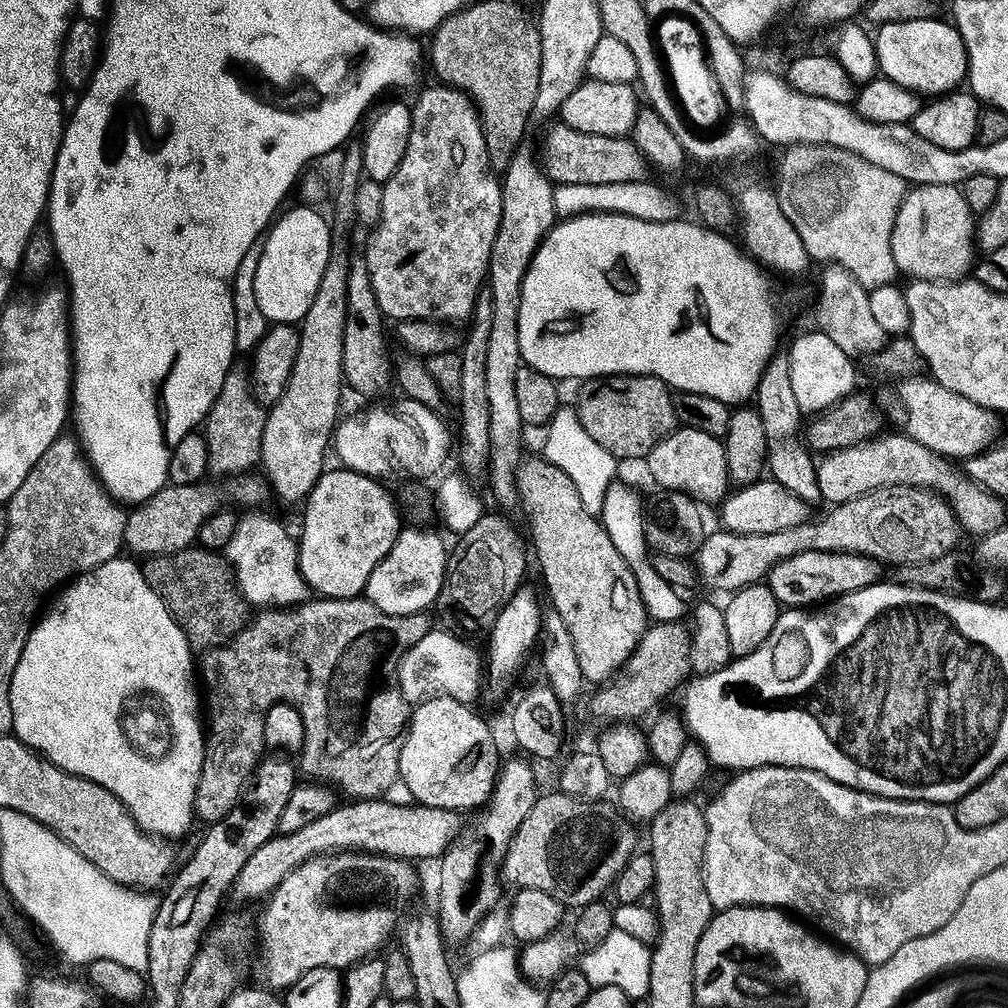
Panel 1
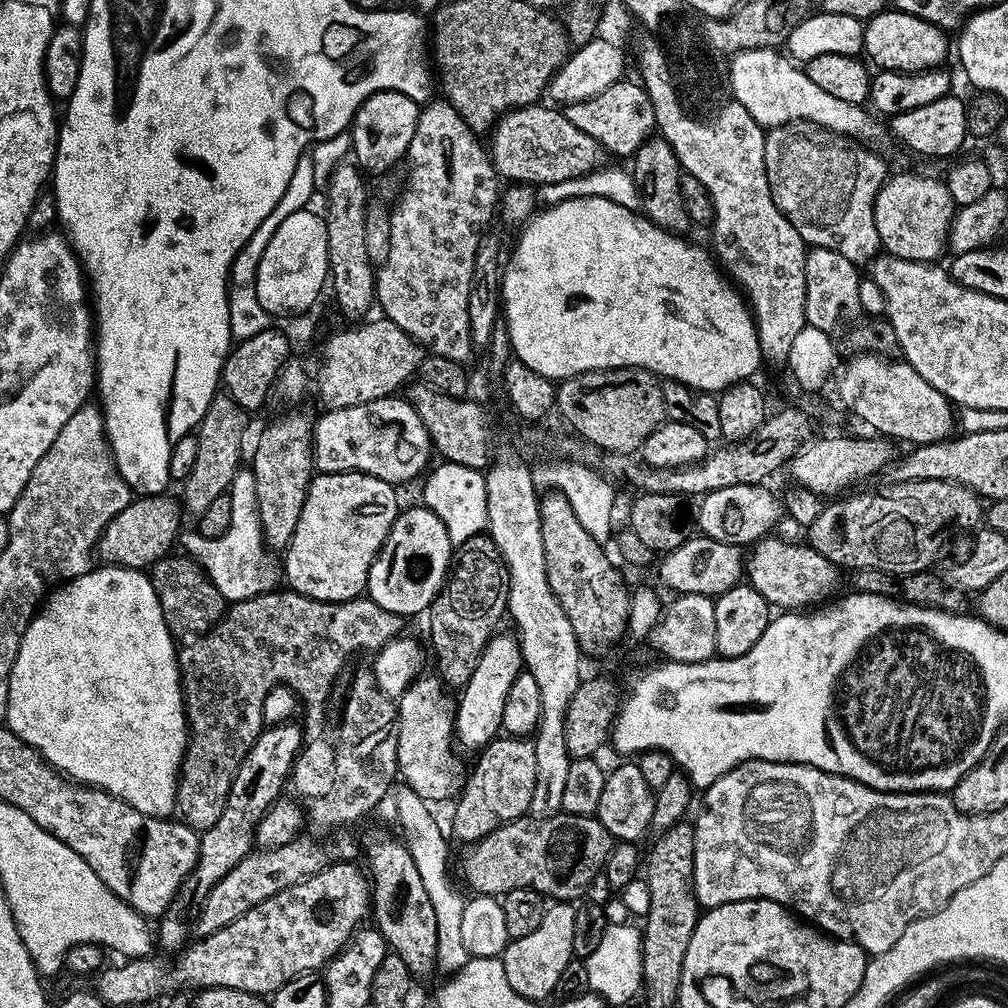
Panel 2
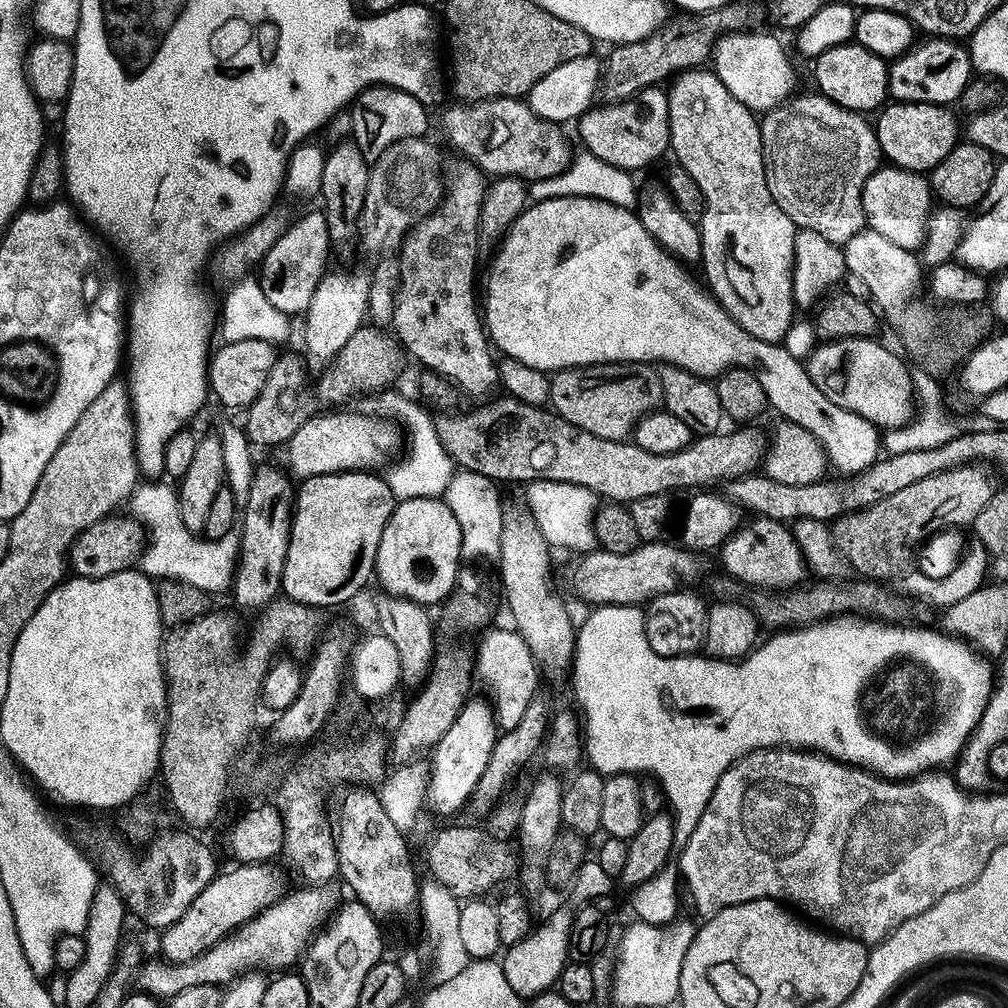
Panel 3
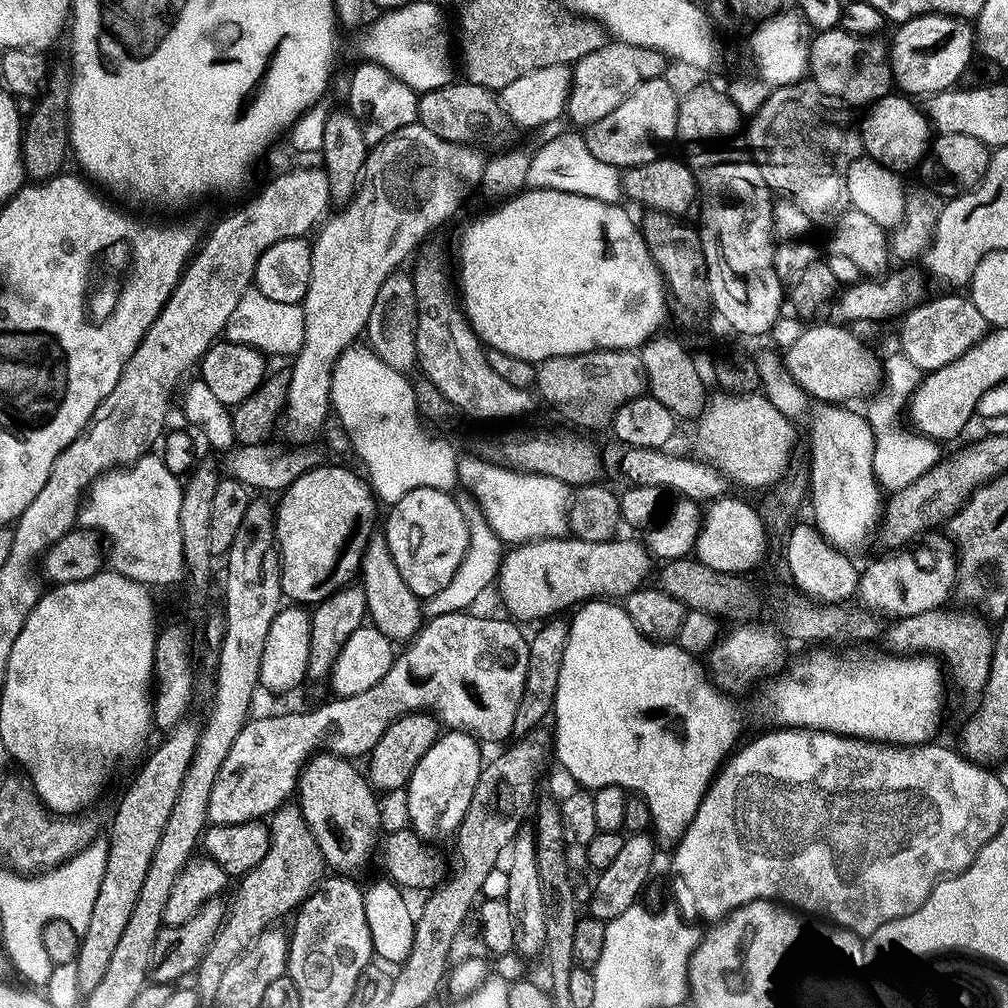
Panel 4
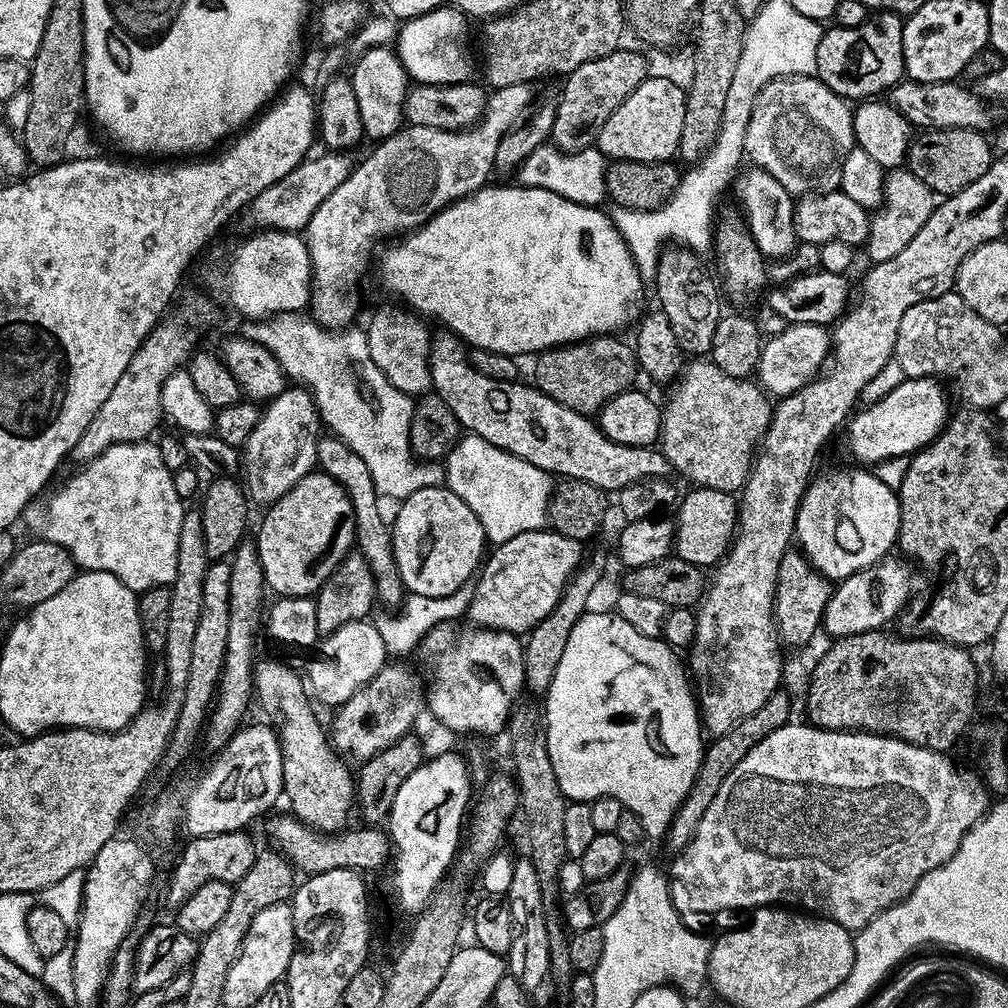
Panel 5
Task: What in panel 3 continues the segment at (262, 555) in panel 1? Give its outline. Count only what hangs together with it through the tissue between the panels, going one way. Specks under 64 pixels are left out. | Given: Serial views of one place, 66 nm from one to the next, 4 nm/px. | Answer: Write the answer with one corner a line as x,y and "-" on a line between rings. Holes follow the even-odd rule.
160,482
144,483
141,483
130,497
131,515
144,525
148,543
140,553
139,571
149,578
163,578
189,584
212,596
218,592
226,592
231,587
239,560
239,531
232,529
222,538
214,540
197,538
183,525
182,518
179,517
176,488
173,485
156,484

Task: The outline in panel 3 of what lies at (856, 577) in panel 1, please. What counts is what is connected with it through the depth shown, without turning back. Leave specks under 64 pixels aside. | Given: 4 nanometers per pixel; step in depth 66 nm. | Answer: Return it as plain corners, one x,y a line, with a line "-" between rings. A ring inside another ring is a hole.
766,516
752,519
754,520
749,524
747,521
743,527
733,532
719,549
718,555
724,563
723,571
739,580
741,585
751,586
753,589
791,590
803,585
806,563
792,537
791,527

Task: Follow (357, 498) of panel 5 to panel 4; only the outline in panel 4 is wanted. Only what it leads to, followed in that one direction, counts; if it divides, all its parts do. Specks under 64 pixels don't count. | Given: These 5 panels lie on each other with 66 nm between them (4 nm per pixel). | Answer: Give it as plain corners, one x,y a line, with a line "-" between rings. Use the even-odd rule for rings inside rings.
373,531
372,535
368,537
360,576
360,586
364,590
371,625
394,644
409,643
418,634
424,623
424,610
421,599
406,586
405,579
399,573
383,531

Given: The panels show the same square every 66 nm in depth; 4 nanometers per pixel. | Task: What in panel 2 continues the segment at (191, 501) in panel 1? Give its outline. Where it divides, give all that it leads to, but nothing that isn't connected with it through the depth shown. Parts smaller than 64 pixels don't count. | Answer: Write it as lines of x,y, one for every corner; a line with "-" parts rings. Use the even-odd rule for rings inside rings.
168,494
158,496
140,496
133,499
132,503
122,510
106,526
106,530
100,535
98,556
105,565
119,566
121,568
151,569
152,565
162,557
173,551
172,543
177,543
181,535
180,514
182,508
168,497

